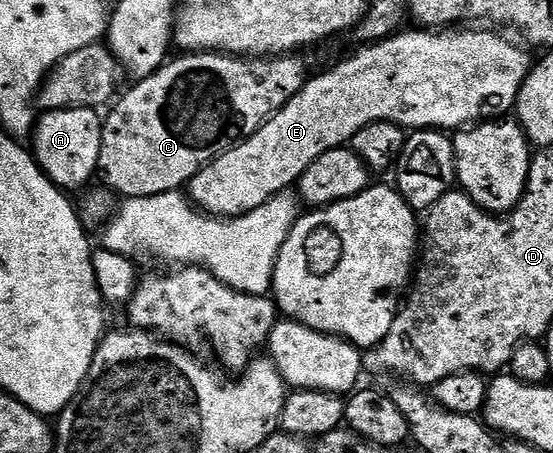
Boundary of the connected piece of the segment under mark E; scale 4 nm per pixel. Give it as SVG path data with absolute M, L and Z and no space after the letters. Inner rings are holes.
M429 28L412 29L384 38L382 42L362 45L358 54L351 55L334 70L318 78L310 77L305 87L250 138L208 162L188 182L188 197L206 214L237 218L259 208L264 202L270 202L276 194L288 191L292 182L293 185L300 183L303 172L307 172L319 156L328 150L344 147L359 128L372 122L394 122L414 131L432 128L457 132L480 123L482 119L504 119L508 115L505 113L516 107L517 97L531 69L528 49L512 46L507 39L492 34L489 28L445 28L440 32Z

